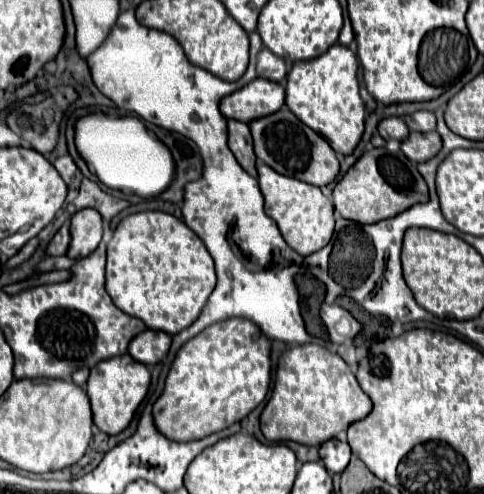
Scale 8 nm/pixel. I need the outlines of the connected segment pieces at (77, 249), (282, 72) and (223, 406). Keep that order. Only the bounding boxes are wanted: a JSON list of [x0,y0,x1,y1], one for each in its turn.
[[68,207,102,259],[256,47,288,83],[154,319,270,441]]

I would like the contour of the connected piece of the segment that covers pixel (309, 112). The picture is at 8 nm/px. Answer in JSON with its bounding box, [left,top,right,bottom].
[286,43,366,155]

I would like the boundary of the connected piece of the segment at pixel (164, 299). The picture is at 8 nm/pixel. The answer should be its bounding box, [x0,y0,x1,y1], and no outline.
[106,211,214,335]

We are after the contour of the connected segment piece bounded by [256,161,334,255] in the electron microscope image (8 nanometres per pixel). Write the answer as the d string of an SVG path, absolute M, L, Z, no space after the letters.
M258 161L258 183L260 191L266 201L266 215L272 217L284 237L284 241L300 255L312 255L320 251L328 241L332 239L334 233L334 205L328 197L322 195L322 191L314 185L302 183L292 177L284 177Z

